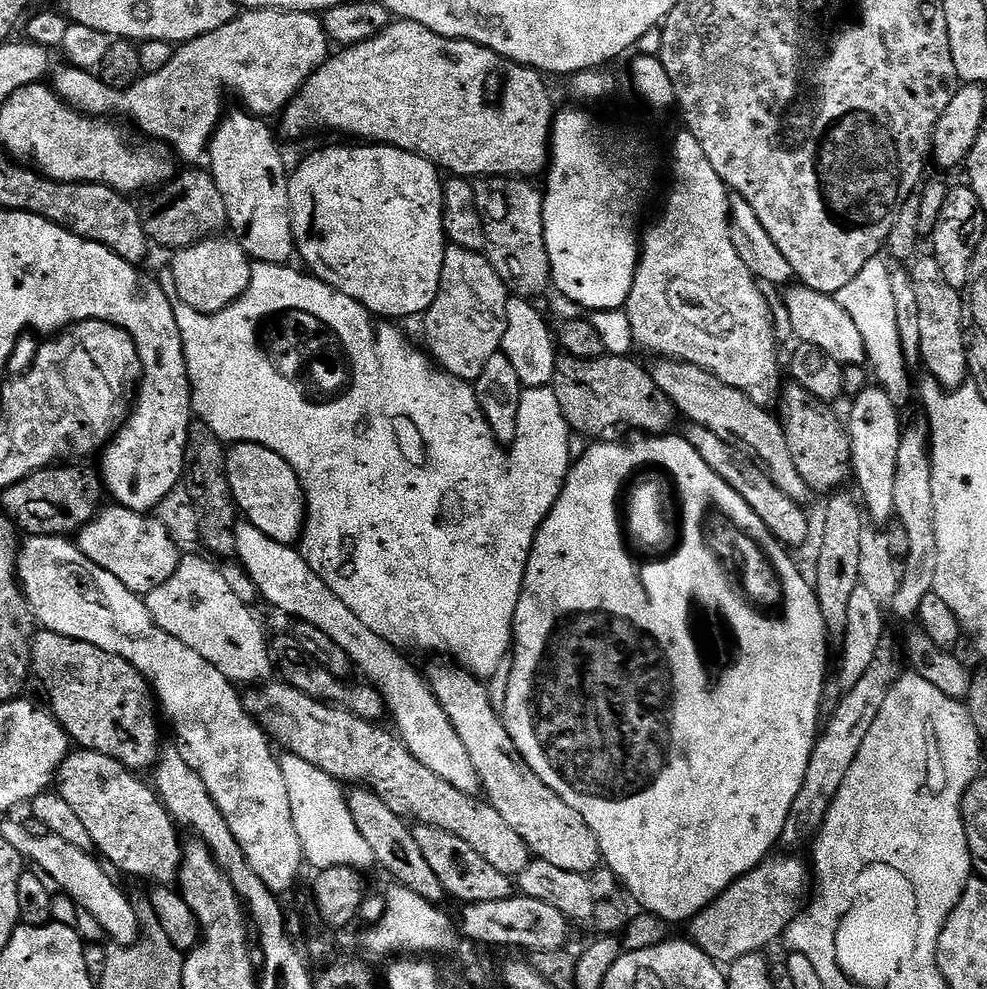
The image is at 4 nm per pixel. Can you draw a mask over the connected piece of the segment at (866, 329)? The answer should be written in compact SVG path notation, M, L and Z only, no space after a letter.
M877 258L866 262L862 270L858 273L858 278L853 278L847 286L842 286L842 290L836 292L836 301L847 310L854 318L854 326L858 326L858 331L862 333L864 339L864 355L867 363L872 363L872 368L876 371L879 383L885 392L890 394L890 398L897 402L903 402L908 396L908 364L904 361L904 348L900 345L900 334L902 327L897 321L897 311L894 306L894 295L891 290L890 264L887 259Z

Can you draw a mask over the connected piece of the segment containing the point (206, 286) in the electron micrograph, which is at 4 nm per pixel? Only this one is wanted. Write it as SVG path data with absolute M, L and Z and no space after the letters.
M224 234L210 236L207 240L191 244L188 248L179 249L173 255L176 257L170 261L170 267L174 274L174 283L177 284L178 294L182 294L182 302L186 302L186 306L209 314L220 312L223 308L229 308L250 286L253 261L244 253L244 245L239 239L227 240L226 237L227 235Z

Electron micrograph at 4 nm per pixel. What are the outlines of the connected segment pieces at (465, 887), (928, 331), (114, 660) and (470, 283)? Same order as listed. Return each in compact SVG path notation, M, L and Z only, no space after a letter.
M417 823L412 828L412 833L422 850L422 855L426 857L426 862L430 862L430 870L438 874L438 882L442 882L449 897L453 896L465 905L498 902L513 895L513 877L494 870L494 866L490 866L490 862L486 862L486 858L482 858L478 850L473 850L467 842L462 842L462 838L430 824Z
M925 254L924 257L917 257L911 265L910 271L916 288L916 297L919 307L919 323L915 326L915 333L918 334L920 342L920 352L925 359L924 362L930 370L929 375L941 382L947 380L956 380L952 382L962 382L967 379L967 352L964 346L964 319L966 316L966 306L963 295L957 288L950 286L946 278L942 275L942 270L936 258L930 254Z
M40 630L32 642L32 672L40 679L40 684L52 703L51 714L80 748L106 754L137 774L143 773L143 768L151 769L159 761L162 747L160 748L161 717L158 715L158 701L144 675L130 666L126 658L98 650L98 646L90 646L90 642L82 642L78 638L66 638L57 632Z
M449 243L444 250L440 289L422 317L424 340L431 359L451 376L475 382L486 362L501 351L507 330L509 297L508 285L484 252Z

